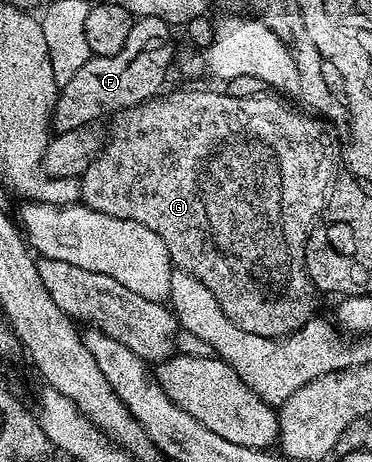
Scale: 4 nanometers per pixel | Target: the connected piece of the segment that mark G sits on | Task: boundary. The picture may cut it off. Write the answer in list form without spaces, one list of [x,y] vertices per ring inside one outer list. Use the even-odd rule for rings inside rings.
[[[176,90],[173,94],[167,94],[138,106],[130,106],[115,115],[112,135],[109,138],[107,135],[96,159],[79,177],[80,202],[94,208],[94,212],[106,212],[106,216],[134,220],[138,224],[146,224],[150,232],[158,232],[158,236],[162,236],[162,244],[166,244],[170,252],[173,267],[185,270],[190,276],[194,276],[194,280],[206,284],[206,288],[210,288],[210,293],[214,295],[214,300],[218,300],[222,312],[226,312],[226,316],[230,316],[230,320],[234,320],[234,324],[238,324],[242,332],[254,332],[254,336],[267,338],[284,338],[300,330],[317,313],[318,291],[304,267],[304,249],[308,243],[308,231],[323,212],[324,205],[336,187],[336,175],[342,166],[337,135],[323,118],[303,109],[300,111],[287,106],[284,103],[287,101],[280,96],[235,98],[227,92],[220,91],[219,94],[216,90]]]

